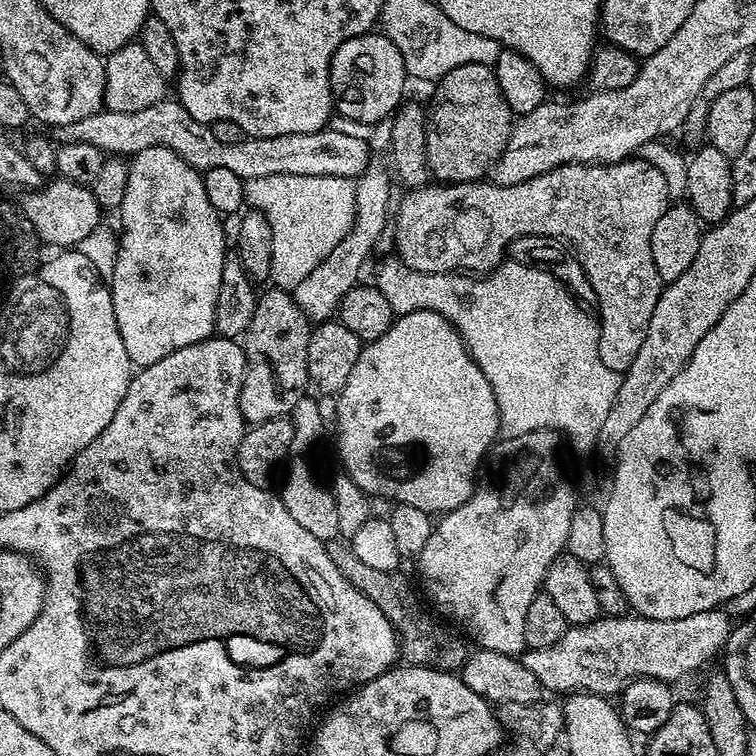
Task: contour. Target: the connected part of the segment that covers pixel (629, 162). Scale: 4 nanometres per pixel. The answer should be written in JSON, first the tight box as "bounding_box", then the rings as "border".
{"bounding_box":[394,158,670,374],"border":[[[629,158],[616,164],[563,164],[546,174],[518,182],[518,186],[498,186],[491,182],[429,182],[403,194],[400,209],[394,212],[395,255],[408,268],[419,272],[487,274],[505,259],[512,240],[523,236],[554,236],[567,242],[578,262],[582,262],[590,286],[594,286],[595,307],[600,308],[598,316],[602,321],[598,328],[600,357],[610,370],[621,374],[634,362],[662,291],[660,275],[654,270],[654,254],[650,254],[650,234],[654,234],[658,218],[670,207],[666,178],[662,178],[661,172],[654,170],[650,162]]]}

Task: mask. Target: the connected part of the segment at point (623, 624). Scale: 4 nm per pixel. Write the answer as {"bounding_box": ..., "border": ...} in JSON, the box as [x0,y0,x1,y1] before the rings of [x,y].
{"bounding_box":[522,608,733,698],"border":[[[720,608],[677,620],[647,620],[635,614],[601,615],[589,624],[569,626],[554,646],[528,648],[522,659],[526,670],[538,678],[541,689],[616,698],[637,678],[673,682],[698,671],[707,660],[725,651],[733,627],[733,617]]]}

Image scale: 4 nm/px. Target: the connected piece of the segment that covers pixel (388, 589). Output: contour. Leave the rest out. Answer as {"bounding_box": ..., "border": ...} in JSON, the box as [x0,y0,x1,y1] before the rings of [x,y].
{"bounding_box":[326,539,470,671],"border":[[[343,539],[327,541],[326,547],[330,562],[338,566],[342,578],[346,578],[350,586],[366,594],[366,598],[370,598],[370,602],[374,602],[374,606],[378,606],[395,626],[401,641],[401,655],[408,664],[436,667],[444,671],[457,671],[463,667],[470,655],[469,649],[466,650],[460,639],[454,638],[446,629],[436,624],[430,615],[425,614],[415,592],[407,580],[400,576],[401,573],[374,570],[371,566],[364,565]]]}

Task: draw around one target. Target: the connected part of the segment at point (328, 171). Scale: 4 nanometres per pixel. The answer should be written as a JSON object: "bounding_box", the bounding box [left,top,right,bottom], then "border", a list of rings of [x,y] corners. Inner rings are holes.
{"bounding_box":[51,98,374,182],"border":[[[165,98],[144,110],[122,113],[101,110],[81,118],[79,122],[57,124],[51,129],[51,139],[60,144],[86,142],[98,146],[105,154],[131,158],[137,152],[162,146],[174,150],[192,168],[201,173],[226,168],[245,182],[254,178],[270,178],[278,174],[291,176],[337,176],[355,181],[373,163],[374,153],[369,141],[352,132],[339,132],[335,126],[314,134],[282,134],[278,138],[248,136],[238,142],[222,142],[211,126],[190,118],[179,99]]]}

